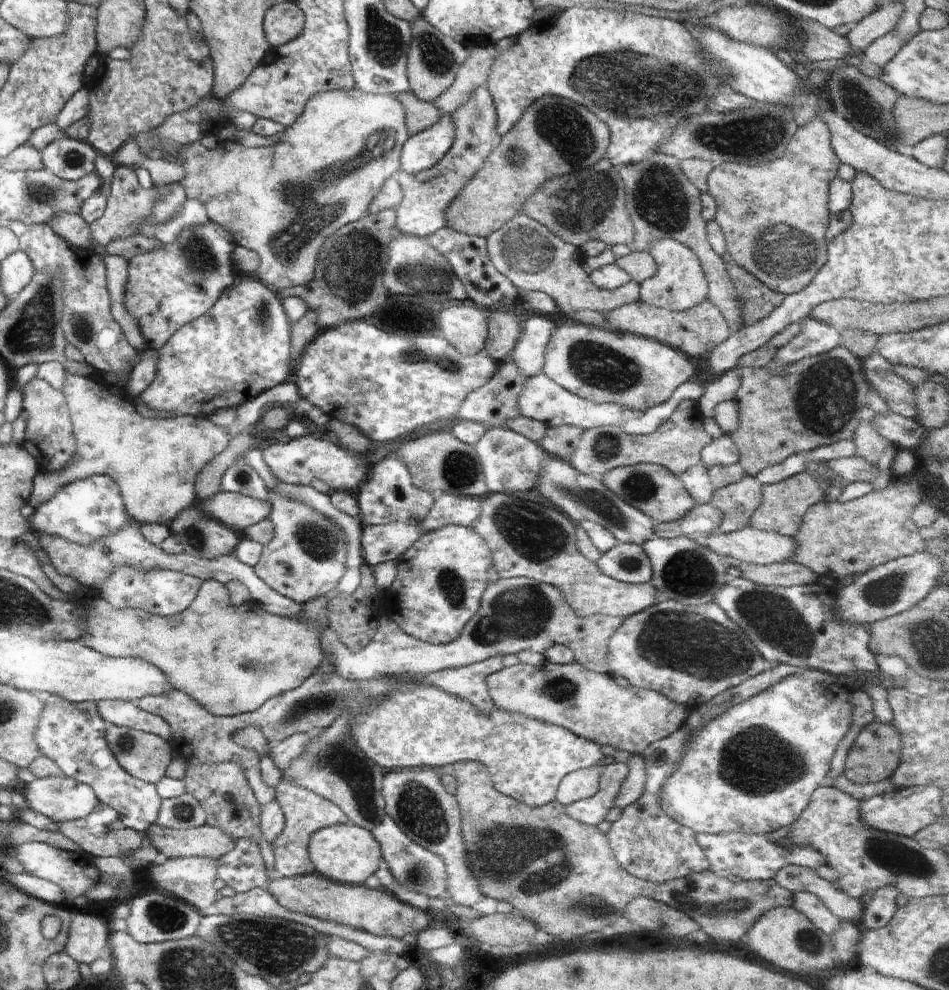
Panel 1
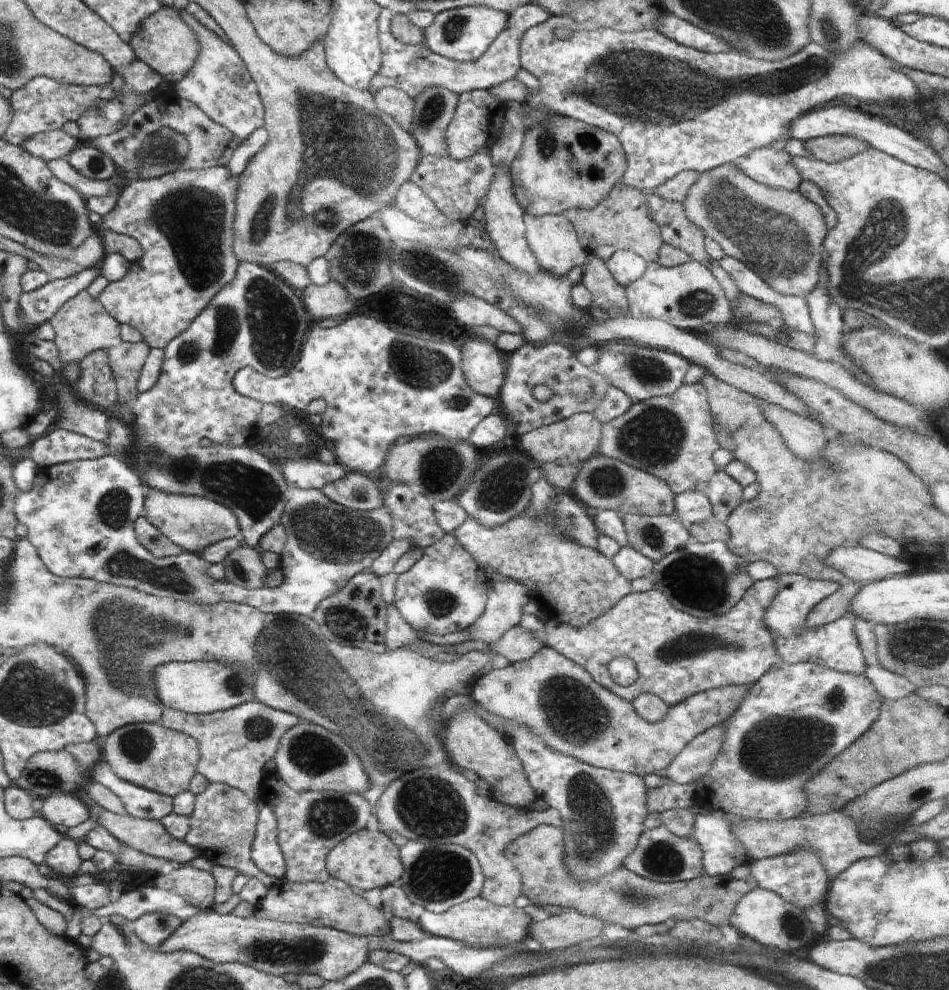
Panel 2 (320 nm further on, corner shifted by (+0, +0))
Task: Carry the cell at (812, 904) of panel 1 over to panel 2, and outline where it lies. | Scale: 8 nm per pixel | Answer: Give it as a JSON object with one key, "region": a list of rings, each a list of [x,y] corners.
{"region":[[[796,848],[796,850],[780,854],[780,856],[752,861],[750,872],[750,877],[756,880],[759,888],[777,893],[786,902],[800,906],[800,910],[803,911],[807,911],[810,906],[824,904],[829,890],[830,881],[824,864],[820,862],[818,854],[808,848]]]}

